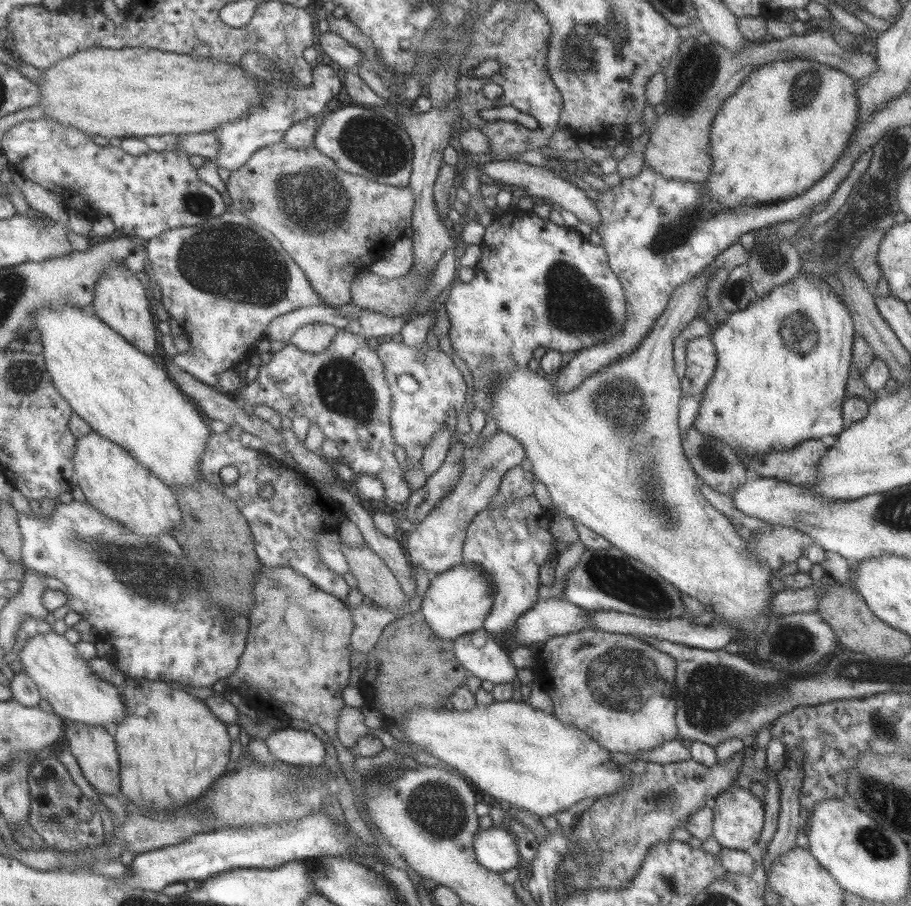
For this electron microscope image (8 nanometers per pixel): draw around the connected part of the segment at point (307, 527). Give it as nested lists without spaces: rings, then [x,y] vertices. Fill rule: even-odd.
[[[231,425],[222,433],[210,433],[205,450],[200,456],[200,474],[206,484],[212,484],[215,490],[220,490],[222,495],[229,499],[233,505],[238,508],[241,516],[248,524],[258,561],[267,568],[277,566],[286,566],[293,569],[297,574],[308,578],[317,588],[324,590],[327,594],[345,601],[350,587],[343,581],[341,575],[335,574],[327,568],[327,565],[321,560],[317,548],[313,546],[313,538],[316,534],[322,534],[326,530],[337,532],[339,523],[347,519],[344,518],[344,512],[341,506],[337,504],[334,498],[326,493],[323,487],[320,487],[315,481],[305,475],[298,475],[291,470],[285,462],[273,459],[262,449],[247,449],[239,443],[239,434],[242,430],[239,425]],[[223,466],[235,466],[238,470],[238,477],[232,484],[225,484],[219,479],[219,469]],[[263,484],[270,484],[273,489],[273,495],[270,499],[264,499],[259,494]]]

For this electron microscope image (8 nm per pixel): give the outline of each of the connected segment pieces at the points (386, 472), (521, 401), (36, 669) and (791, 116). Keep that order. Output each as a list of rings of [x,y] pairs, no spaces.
[[[344,329],[337,330],[329,346],[319,354],[303,352],[286,343],[281,350],[274,352],[265,365],[257,369],[257,376],[251,382],[244,382],[232,397],[243,404],[263,405],[275,410],[281,418],[304,416],[310,424],[316,424],[324,438],[329,438],[336,444],[339,460],[346,463],[357,474],[376,476],[383,485],[384,498],[396,503],[398,509],[405,506],[411,493],[404,479],[403,466],[393,457],[396,444],[392,439],[390,427],[390,388],[385,380],[384,366],[376,350],[369,350],[367,340],[361,334],[351,334]]]
[[[703,269],[697,276],[693,276],[691,280],[685,281],[681,286],[677,286],[677,290],[671,292],[669,302],[665,306],[665,310],[659,313],[653,328],[647,333],[643,342],[629,355],[613,363],[609,367],[597,370],[597,372],[585,377],[579,386],[573,390],[558,392],[552,384],[544,377],[542,373],[536,371],[533,373],[526,367],[523,370],[516,368],[510,370],[502,376],[498,376],[492,382],[492,390],[489,392],[491,398],[491,416],[497,423],[501,432],[509,434],[516,441],[520,442],[525,456],[531,463],[531,471],[535,473],[536,479],[545,485],[550,494],[552,506],[557,508],[561,513],[566,514],[570,519],[576,520],[579,524],[583,524],[591,529],[595,534],[602,536],[613,547],[623,551],[627,556],[636,558],[639,562],[650,566],[657,574],[660,574],[667,582],[670,582],[683,594],[695,598],[697,602],[701,602],[703,606],[709,606],[711,613],[716,617],[718,622],[738,622],[739,634],[747,634],[747,636],[761,636],[762,632],[768,626],[766,608],[768,608],[769,599],[772,597],[769,580],[772,578],[772,570],[760,561],[749,549],[747,542],[737,534],[735,527],[726,516],[723,516],[717,509],[711,506],[700,493],[699,485],[701,479],[694,473],[690,463],[685,458],[681,436],[678,429],[678,405],[681,397],[680,380],[673,371],[673,361],[671,358],[671,346],[673,340],[680,332],[695,318],[695,314],[699,312],[699,305],[703,299],[703,291],[706,291],[707,282],[711,281],[712,274]]]
[[[53,630],[36,634],[17,652],[24,672],[35,684],[40,698],[46,700],[51,710],[65,721],[89,726],[119,724],[125,716],[125,705],[119,688],[92,673],[89,663],[82,659],[74,644]]]
[[[785,59],[759,66],[751,71],[739,85],[739,88],[722,102],[720,109],[715,113],[711,121],[708,136],[709,146],[707,146],[708,155],[710,156],[710,171],[707,178],[701,182],[702,186],[706,188],[708,198],[718,208],[765,206],[766,204],[785,202],[785,200],[795,198],[811,188],[838,161],[838,158],[846,148],[846,142],[851,138],[852,132],[855,130],[857,118],[856,86],[857,83],[853,77],[808,59]]]

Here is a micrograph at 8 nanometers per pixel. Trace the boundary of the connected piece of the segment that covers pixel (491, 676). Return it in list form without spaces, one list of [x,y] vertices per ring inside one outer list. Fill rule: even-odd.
[[[485,629],[472,630],[453,640],[453,654],[470,675],[493,684],[511,683],[516,668],[509,654]]]

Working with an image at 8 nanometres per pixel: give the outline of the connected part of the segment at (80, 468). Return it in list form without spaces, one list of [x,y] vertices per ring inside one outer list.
[[[91,431],[85,436],[80,436],[76,439],[76,449],[72,460],[75,484],[82,490],[84,494],[86,503],[92,506],[95,510],[98,510],[103,516],[110,518],[110,520],[117,520],[123,528],[126,528],[129,532],[133,534],[138,534],[139,536],[158,536],[158,534],[165,533],[172,534],[172,530],[176,528],[182,521],[182,512],[176,503],[176,494],[170,488],[167,488],[156,476],[153,476],[142,464],[139,464],[134,458],[125,452],[120,446],[117,446],[114,442],[109,442],[106,438],[99,436],[96,432]]]

